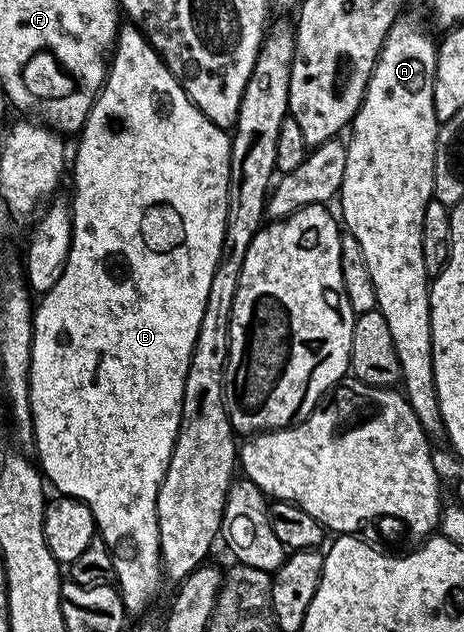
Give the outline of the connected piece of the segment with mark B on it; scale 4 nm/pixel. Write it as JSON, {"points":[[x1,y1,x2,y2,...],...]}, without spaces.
{"points":[[125,25,117,32,117,45,113,49,109,60,109,73,105,77,105,83,101,86,101,92,97,94,97,100,93,102,93,108,89,110,87,121,79,132,81,140,77,143,77,156,71,159,71,175,73,171,73,199,71,198,71,218,73,220,73,232,69,242,69,256,65,262,63,273,51,289,40,296,33,313,33,340,31,341,31,361,29,362,29,404,31,405,31,417,33,418,33,443,37,447,37,459,39,470,46,480,51,484,54,492,71,499,82,499,91,509,93,519,97,522,96,534,107,545,107,549,113,558,113,573,115,586,121,592,121,600,126,612,141,611,157,595,157,590,163,584,163,572,161,570,161,546,159,545,159,521,157,520,157,498,163,477,167,473,167,465,171,461,173,446,177,440,177,430,181,424,181,406,183,405,183,385,187,381,187,369,191,365,191,353,195,349,195,337,199,337,199,321,203,321,203,309,207,309,207,293,211,293,211,277,215,277,215,265,219,261,219,253,223,249,223,233,227,225,227,189,229,188,229,166,231,165,231,135,228,130,211,122,198,107,187,97,187,93,179,85,179,81,167,69,167,65,161,59,161,54,153,48,140,27,136,25]]}

